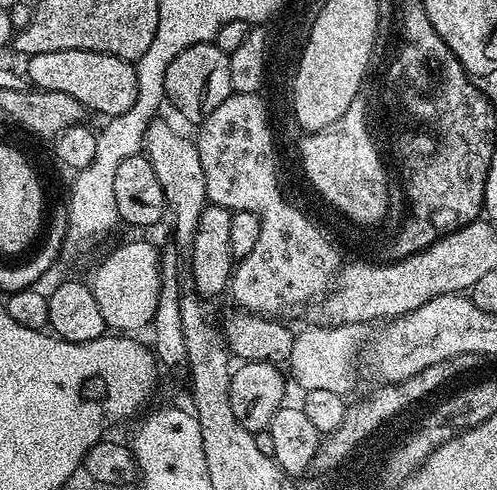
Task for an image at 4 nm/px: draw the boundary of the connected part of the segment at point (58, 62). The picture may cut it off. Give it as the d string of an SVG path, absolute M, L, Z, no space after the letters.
M64 49L52 53L36 53L25 60L24 75L40 91L68 93L76 97L87 112L99 111L105 117L123 115L138 99L138 72L129 59L121 59L99 51Z

